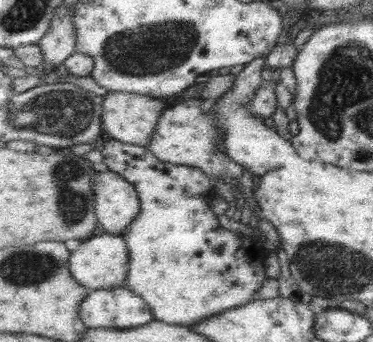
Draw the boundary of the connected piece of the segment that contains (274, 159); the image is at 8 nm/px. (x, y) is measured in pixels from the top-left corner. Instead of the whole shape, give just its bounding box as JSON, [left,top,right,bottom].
[215,55,300,179]

